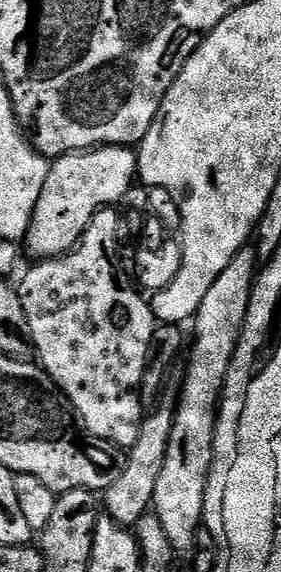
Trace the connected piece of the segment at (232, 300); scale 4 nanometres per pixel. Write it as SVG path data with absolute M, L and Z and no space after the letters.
M250 246L240 249L236 258L232 258L232 262L228 262L228 267L220 273L220 278L212 282L204 302L200 302L198 315L192 321L194 345L188 348L190 361L186 364L182 393L176 396L172 438L168 438L168 458L164 458L164 470L160 470L160 478L156 478L152 505L153 515L160 518L160 526L164 526L164 534L168 534L168 542L178 554L195 551L198 532L204 524L204 498L208 491L206 479L214 461L214 435L222 387L226 385L226 375L236 354L259 268L257 251Z

